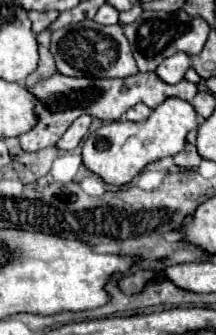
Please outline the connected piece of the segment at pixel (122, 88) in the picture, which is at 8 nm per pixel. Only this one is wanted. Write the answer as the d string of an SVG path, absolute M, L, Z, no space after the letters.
M138 72L136 76L130 78L114 78L114 80L102 80L102 78L70 78L64 74L54 74L52 78L36 84L30 88L32 94L36 94L40 98L40 102L36 104L36 116L38 116L38 124L20 136L20 144L26 152L36 152L48 146L54 146L64 132L68 130L68 126L82 114L90 114L94 118L100 120L120 120L128 108L132 108L138 102L144 102L150 108L158 108L166 98L182 98L182 100L192 100L198 94L198 86L182 80L174 86L166 84L164 80L158 78L156 72Z

